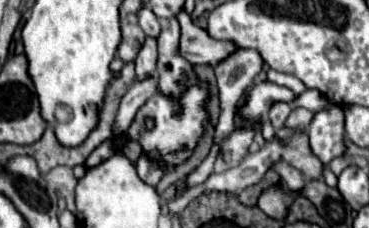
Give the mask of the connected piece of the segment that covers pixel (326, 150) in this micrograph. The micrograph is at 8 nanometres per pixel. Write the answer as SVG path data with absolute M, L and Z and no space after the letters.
M331 105L325 111L319 111L309 129L309 145L313 153L323 161L323 179L330 187L336 187L338 178L328 167L335 157L345 153L345 127L343 127L343 109L339 105Z

